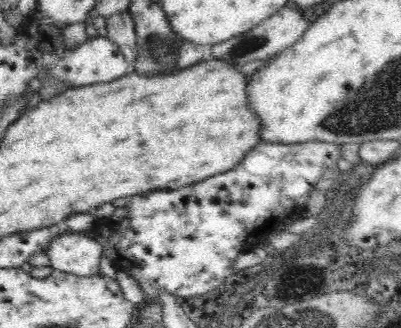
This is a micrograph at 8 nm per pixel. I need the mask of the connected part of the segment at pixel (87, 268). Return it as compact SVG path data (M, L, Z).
M68 231L54 237L47 256L51 260L52 268L56 270L90 276L99 273L103 249L94 237Z

